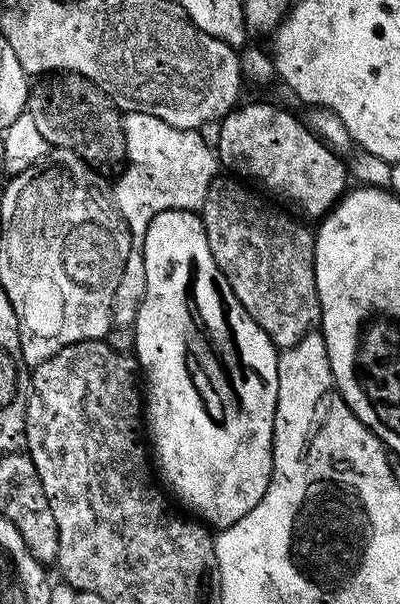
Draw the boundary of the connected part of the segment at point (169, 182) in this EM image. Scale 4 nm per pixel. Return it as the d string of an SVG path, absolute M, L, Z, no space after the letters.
M142 111L125 113L122 122L126 159L112 195L129 226L131 249L140 250L147 228L157 214L170 209L199 211L202 208L220 164L211 145L209 148L197 129L168 126L163 119Z

